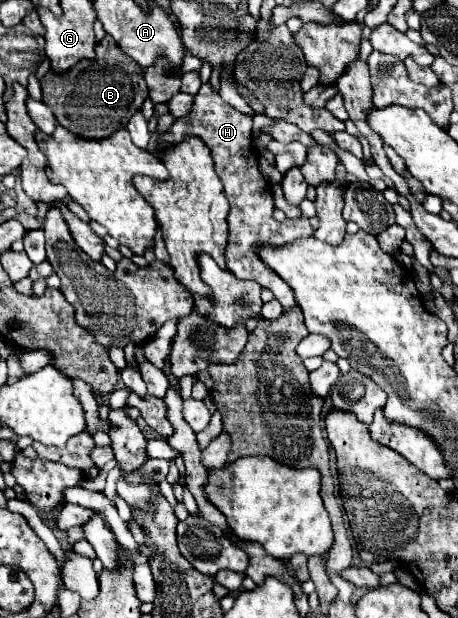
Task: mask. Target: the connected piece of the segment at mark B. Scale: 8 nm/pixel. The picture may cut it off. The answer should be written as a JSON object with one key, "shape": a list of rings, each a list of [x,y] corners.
{"shape":[[[110,34],[96,44],[96,60],[80,60],[66,74],[50,70],[40,84],[44,92],[42,100],[54,110],[58,124],[80,138],[92,140],[108,138],[118,128],[124,128],[132,112],[136,112],[148,96],[144,70],[122,52]]]}

